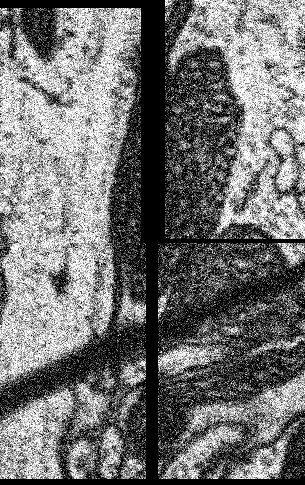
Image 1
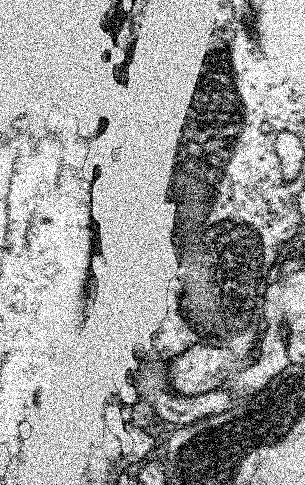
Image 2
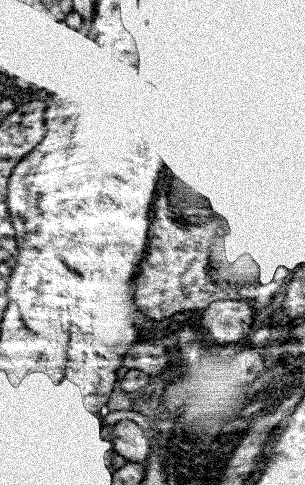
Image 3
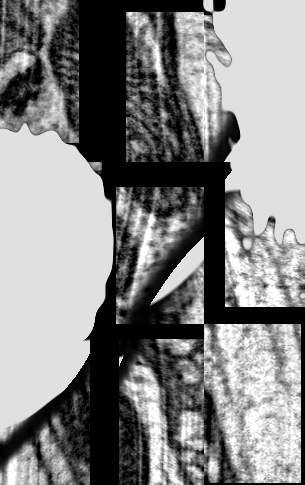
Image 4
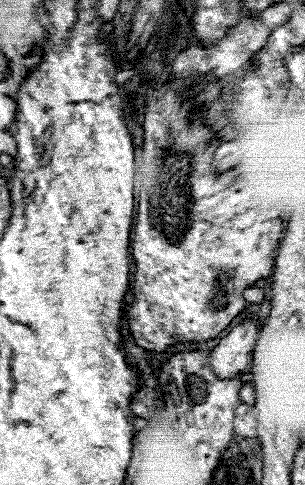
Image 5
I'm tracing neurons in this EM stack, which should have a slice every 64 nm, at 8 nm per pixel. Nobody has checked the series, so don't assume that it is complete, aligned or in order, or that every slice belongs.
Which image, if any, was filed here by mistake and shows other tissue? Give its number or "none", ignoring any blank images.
none

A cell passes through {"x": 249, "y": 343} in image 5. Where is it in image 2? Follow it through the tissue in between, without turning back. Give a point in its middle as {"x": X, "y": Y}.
{"x": 201, "y": 370}

